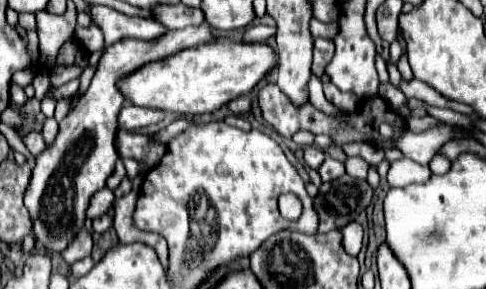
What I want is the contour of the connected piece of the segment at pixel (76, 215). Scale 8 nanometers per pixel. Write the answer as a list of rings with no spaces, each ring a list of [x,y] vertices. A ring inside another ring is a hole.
[[[201,23],[201,27],[167,31],[167,35],[151,41],[121,39],[105,51],[87,93],[79,99],[77,107],[61,121],[59,135],[55,137],[53,145],[35,159],[31,183],[25,191],[25,207],[29,209],[33,219],[37,245],[45,247],[49,253],[61,253],[83,227],[91,195],[105,187],[107,177],[115,169],[115,161],[119,159],[119,155],[113,141],[117,131],[117,115],[125,103],[123,95],[115,87],[115,81],[149,61],[165,59],[173,53],[215,39],[217,37],[213,35],[213,27]]]

